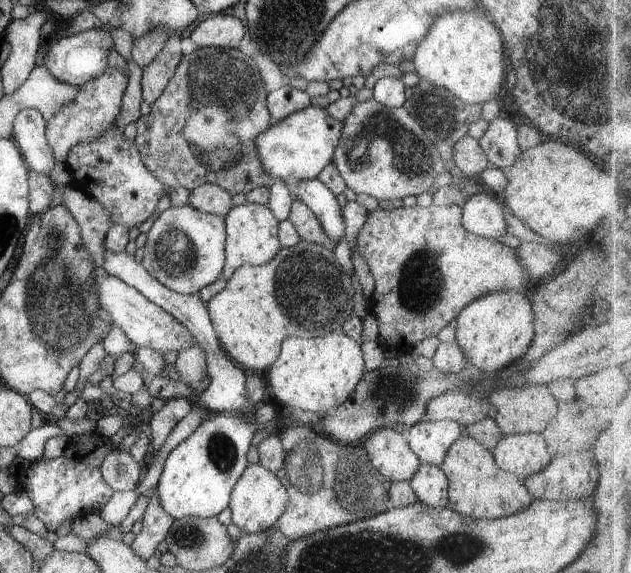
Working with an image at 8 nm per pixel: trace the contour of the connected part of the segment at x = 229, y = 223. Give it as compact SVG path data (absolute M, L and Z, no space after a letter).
M246 202L233 207L223 218L225 223L225 265L221 277L228 280L242 265L262 266L269 263L281 249L279 222L264 205Z

